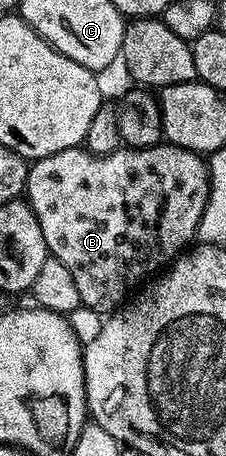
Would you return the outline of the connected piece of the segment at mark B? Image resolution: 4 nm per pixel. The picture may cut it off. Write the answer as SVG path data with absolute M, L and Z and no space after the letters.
M163 142L151 148L123 146L117 152L107 156L98 156L94 152L86 151L85 147L79 146L60 150L56 154L33 161L29 165L29 170L24 196L40 222L40 230L44 230L46 251L60 262L64 262L64 266L68 266L68 271L72 274L72 282L76 282L76 290L80 290L83 305L94 308L101 314L109 314L115 311L127 299L128 293L126 291L137 280L143 279L142 281L145 281L151 274L157 273L163 266L169 265L191 243L189 240L195 239L198 223L204 214L204 206L210 197L210 169L207 161L199 153L189 152L186 148L181 148L169 142Z

